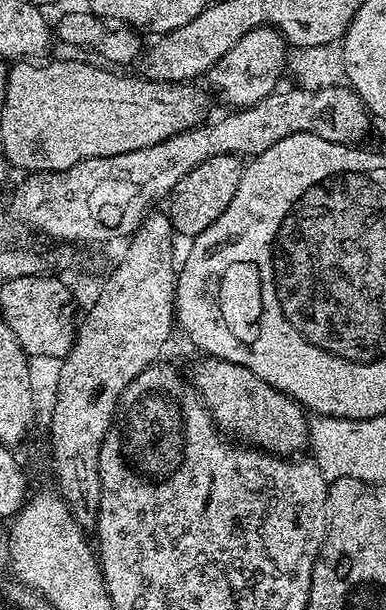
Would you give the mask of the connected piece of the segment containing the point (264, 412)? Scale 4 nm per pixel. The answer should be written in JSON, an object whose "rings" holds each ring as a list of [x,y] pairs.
{"rings":[[[209,356],[199,359],[189,377],[192,382],[202,382],[200,397],[219,431],[267,454],[298,456],[307,449],[310,440],[308,414],[293,398],[272,388],[272,384],[260,380],[260,376],[240,364]]]}

